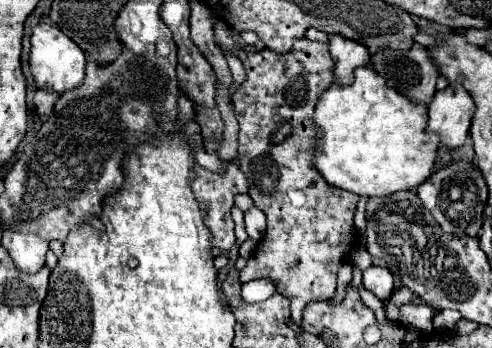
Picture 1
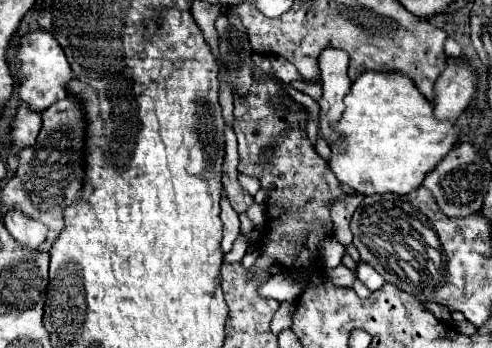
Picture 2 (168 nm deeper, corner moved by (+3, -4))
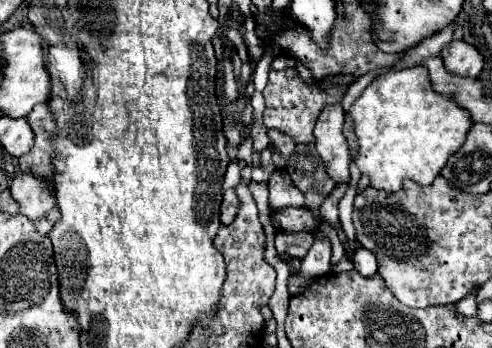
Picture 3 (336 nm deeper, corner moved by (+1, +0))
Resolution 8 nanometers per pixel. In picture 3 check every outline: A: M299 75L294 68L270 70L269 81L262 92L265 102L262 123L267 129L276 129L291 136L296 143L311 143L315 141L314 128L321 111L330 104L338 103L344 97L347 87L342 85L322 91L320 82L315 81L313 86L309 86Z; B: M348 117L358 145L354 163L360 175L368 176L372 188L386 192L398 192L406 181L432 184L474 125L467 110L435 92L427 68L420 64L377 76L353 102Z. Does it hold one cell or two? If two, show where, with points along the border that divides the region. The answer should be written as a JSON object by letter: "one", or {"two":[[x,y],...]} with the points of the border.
{"A":"one","B":"one"}

